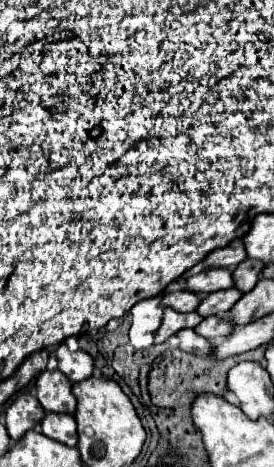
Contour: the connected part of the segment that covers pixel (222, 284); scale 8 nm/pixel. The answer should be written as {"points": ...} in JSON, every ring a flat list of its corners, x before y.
{"points":[[210,269,210,271,202,271,188,277,188,289,198,295,208,295,208,293,230,289,230,287,234,287,230,269]]}

